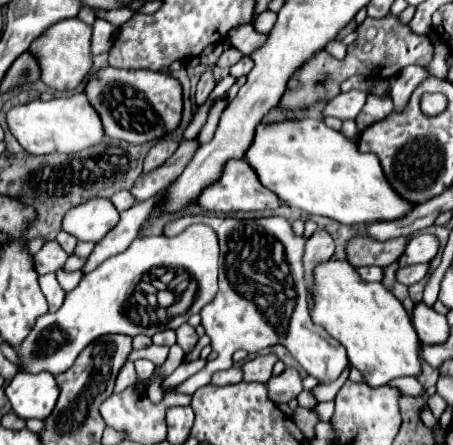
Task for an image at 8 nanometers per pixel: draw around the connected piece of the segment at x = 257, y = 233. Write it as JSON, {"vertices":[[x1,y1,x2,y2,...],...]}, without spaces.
{"vertices":[[182,216,166,224,164,234,166,236,176,236,180,234,186,226,192,224,206,224,212,226,212,230,218,234,220,240,220,290,218,296,202,308,202,326,206,334,212,340,212,348,218,350,218,358,208,362,204,370,198,374,190,376,182,384,176,386,176,392,182,394,194,394,200,386,210,384,210,376,216,370,226,370,232,366,232,354,240,348,246,352,254,354,260,352,268,346,282,344,290,350,290,354,300,362,300,366,314,376,320,384,328,384,332,380,338,380,344,368,348,366,346,358,346,348,328,336,324,328,316,326,310,318,308,312,308,292,306,292,306,282,302,276,302,256,304,256,304,238,296,236,290,228,290,222,282,216,268,216,268,218,258,218,258,220,236,220,236,218,218,218,218,216]]}

